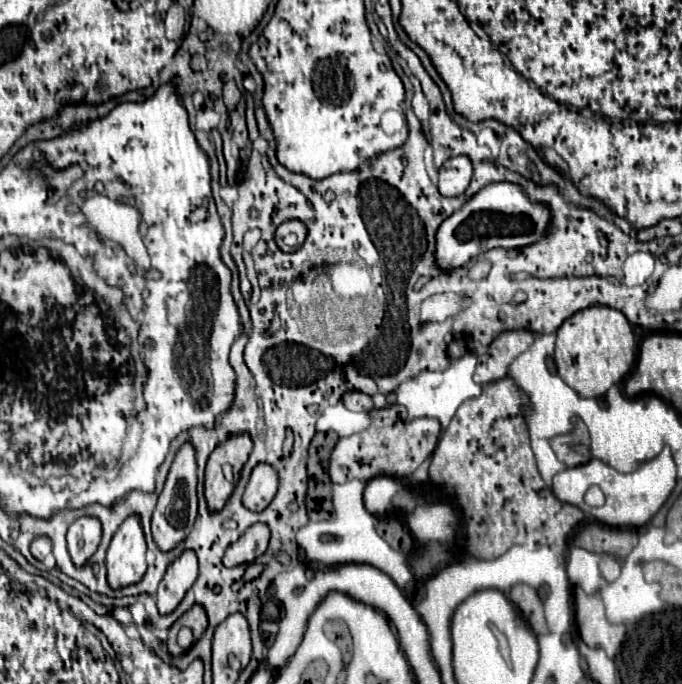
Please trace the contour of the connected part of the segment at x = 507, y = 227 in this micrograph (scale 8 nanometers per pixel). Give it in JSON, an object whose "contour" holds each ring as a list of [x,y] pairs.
{"contour":[[[490,183],[476,195],[466,199],[466,203],[448,219],[444,219],[442,225],[438,227],[434,249],[436,267],[442,269],[444,273],[450,273],[452,269],[468,265],[472,257],[486,253],[490,249],[496,247],[514,249],[532,245],[544,235],[548,221],[550,221],[548,207],[528,201],[522,187],[514,183]]]}

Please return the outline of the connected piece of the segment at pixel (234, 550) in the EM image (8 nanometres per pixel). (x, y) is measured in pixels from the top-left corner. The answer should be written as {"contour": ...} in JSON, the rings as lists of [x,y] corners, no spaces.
{"contour":[[[256,523],[246,529],[246,533],[232,543],[226,553],[224,553],[224,565],[226,567],[236,567],[236,565],[246,565],[258,559],[270,541],[270,529],[264,523]]]}

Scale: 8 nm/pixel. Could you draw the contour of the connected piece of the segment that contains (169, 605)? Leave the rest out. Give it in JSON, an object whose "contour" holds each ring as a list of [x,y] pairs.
{"contour":[[[184,551],[166,571],[164,579],[158,585],[158,611],[160,615],[172,613],[180,601],[184,599],[186,591],[192,587],[198,575],[198,559],[194,551]]]}

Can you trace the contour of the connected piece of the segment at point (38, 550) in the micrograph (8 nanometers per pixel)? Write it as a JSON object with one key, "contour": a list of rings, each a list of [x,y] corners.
{"contour":[[[38,537],[38,539],[32,541],[30,551],[32,551],[32,555],[34,555],[38,561],[42,561],[42,559],[52,551],[52,543],[50,543],[48,537]]]}

